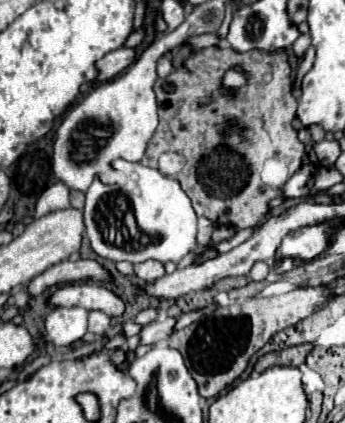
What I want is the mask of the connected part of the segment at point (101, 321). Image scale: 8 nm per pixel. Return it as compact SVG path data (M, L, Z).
M90 311L88 315L88 331L94 335L104 335L110 327L110 317L102 311Z

